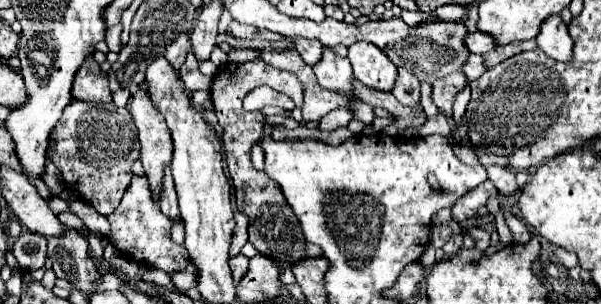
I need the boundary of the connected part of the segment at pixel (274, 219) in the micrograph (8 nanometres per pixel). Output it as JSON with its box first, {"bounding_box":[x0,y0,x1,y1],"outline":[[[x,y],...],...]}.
{"bounding_box":[209,58,305,268],"outline":[[[261,58],[241,64],[235,62],[221,64],[217,68],[217,74],[213,76],[213,84],[209,92],[211,92],[213,110],[219,118],[219,124],[223,126],[221,142],[223,142],[223,152],[231,174],[231,182],[235,188],[237,210],[249,216],[249,242],[257,248],[257,252],[273,254],[273,258],[277,258],[281,268],[289,268],[293,266],[293,262],[305,258],[305,238],[301,234],[297,216],[293,214],[293,210],[289,210],[289,204],[281,194],[281,188],[273,184],[273,180],[269,180],[269,176],[263,170],[255,170],[251,162],[251,148],[265,136],[265,116],[263,112],[245,112],[241,106],[245,94],[263,84],[291,96],[295,102],[303,102],[301,82],[289,72],[271,68]]]}

